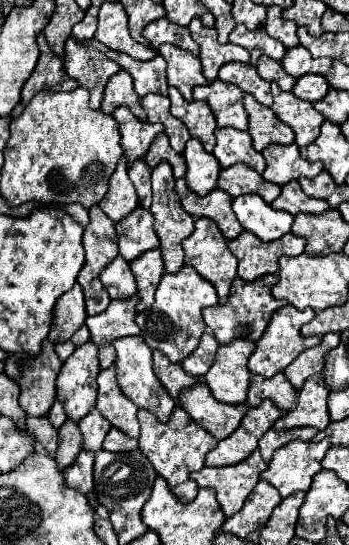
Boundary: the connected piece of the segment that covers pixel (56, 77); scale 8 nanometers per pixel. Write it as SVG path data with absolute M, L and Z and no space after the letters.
M41 32L37 36L37 44L41 50L41 56L37 60L37 66L33 70L33 74L27 78L27 82L23 84L21 96L23 96L23 104L29 104L29 100L39 92L39 90L51 90L51 92L61 92L61 90L75 90L79 86L79 82L75 82L73 78L67 78L65 70L63 70L63 58L59 58L47 44L45 34Z

